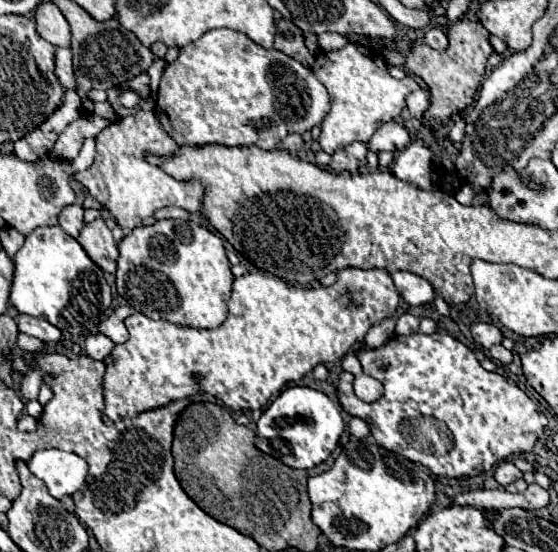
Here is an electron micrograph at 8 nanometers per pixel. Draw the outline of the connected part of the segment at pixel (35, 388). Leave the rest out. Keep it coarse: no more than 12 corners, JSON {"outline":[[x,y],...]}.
{"outline":[[31,369],[19,383],[21,397],[37,399],[43,373]]}

